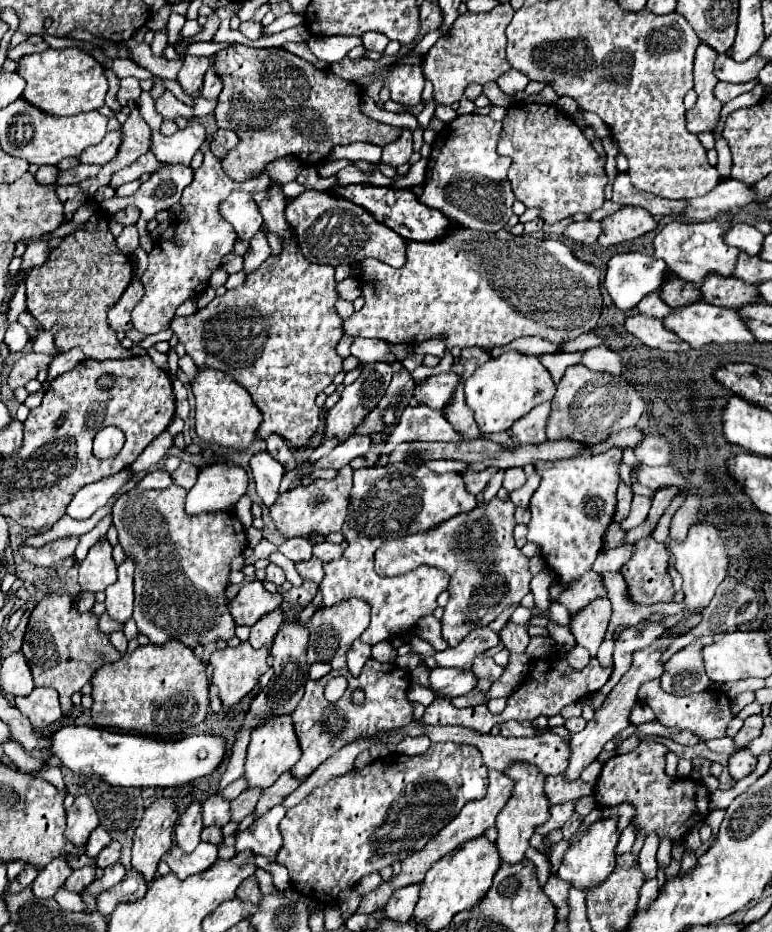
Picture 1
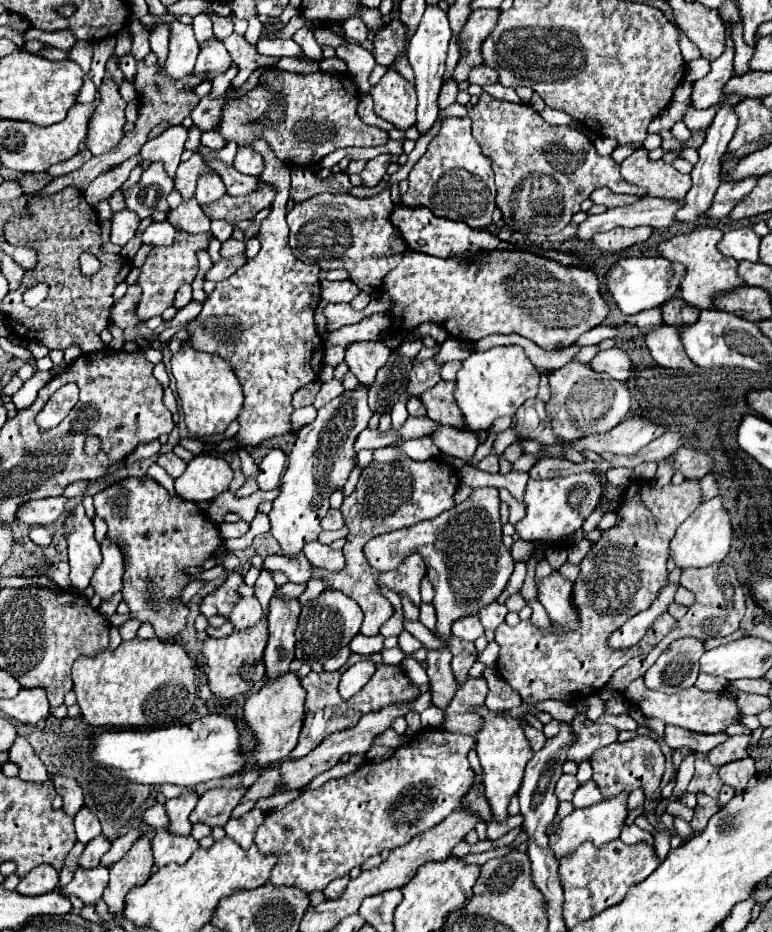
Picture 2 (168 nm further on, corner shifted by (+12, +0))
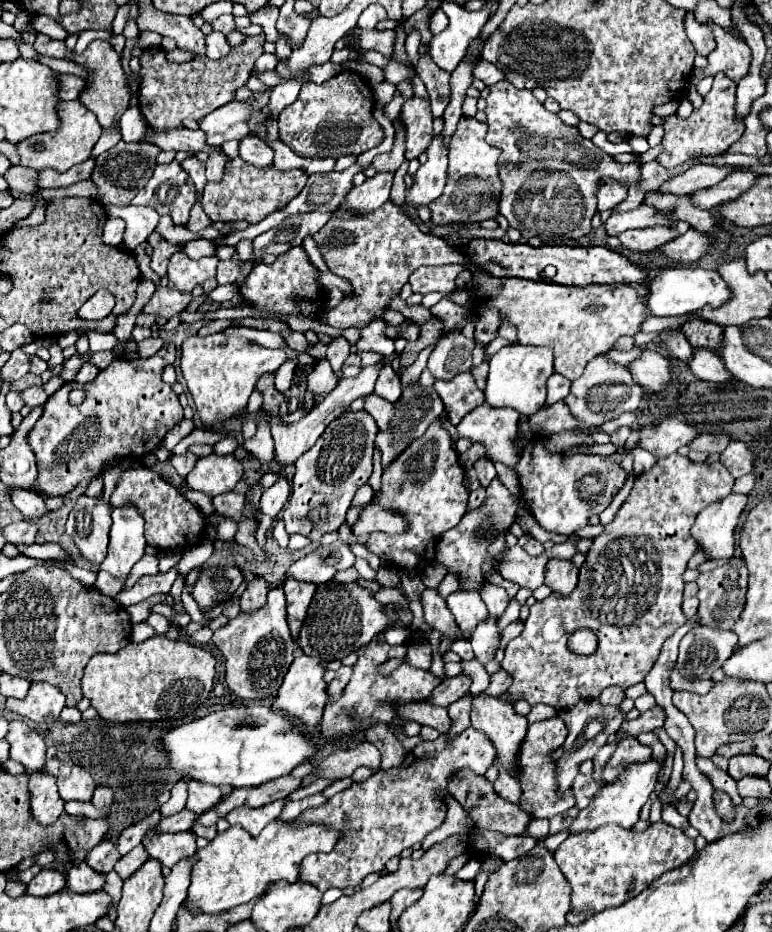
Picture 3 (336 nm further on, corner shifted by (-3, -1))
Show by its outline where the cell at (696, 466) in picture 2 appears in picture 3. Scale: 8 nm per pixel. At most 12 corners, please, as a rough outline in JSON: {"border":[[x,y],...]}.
{"border":[[730,441],[720,455],[734,479],[754,473],[754,451]]}

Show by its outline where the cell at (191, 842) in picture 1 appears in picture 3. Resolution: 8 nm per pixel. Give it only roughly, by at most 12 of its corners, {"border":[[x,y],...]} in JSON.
{"border":[[188,783],[188,809],[206,811],[222,797],[220,787]]}

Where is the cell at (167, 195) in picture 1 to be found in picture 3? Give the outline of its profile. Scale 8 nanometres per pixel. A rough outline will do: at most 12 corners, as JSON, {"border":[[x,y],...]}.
{"border":[[180,163],[156,165],[132,199],[184,227],[196,187]]}

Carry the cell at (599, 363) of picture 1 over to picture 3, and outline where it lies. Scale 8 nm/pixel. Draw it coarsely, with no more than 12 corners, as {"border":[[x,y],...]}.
{"border":[[646,349],[628,365],[634,381],[650,393],[672,379],[670,361]]}

